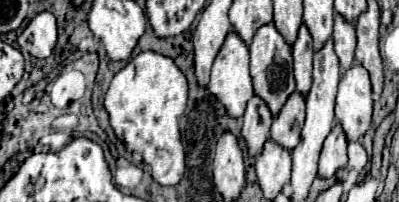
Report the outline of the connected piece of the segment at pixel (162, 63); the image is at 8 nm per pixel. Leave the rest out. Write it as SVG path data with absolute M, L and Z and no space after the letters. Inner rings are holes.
M142 51L130 59L130 63L114 75L104 99L114 133L130 152L142 153L152 167L152 177L160 185L176 185L186 171L178 119L186 110L187 99L188 82L184 73L174 59L156 51Z

